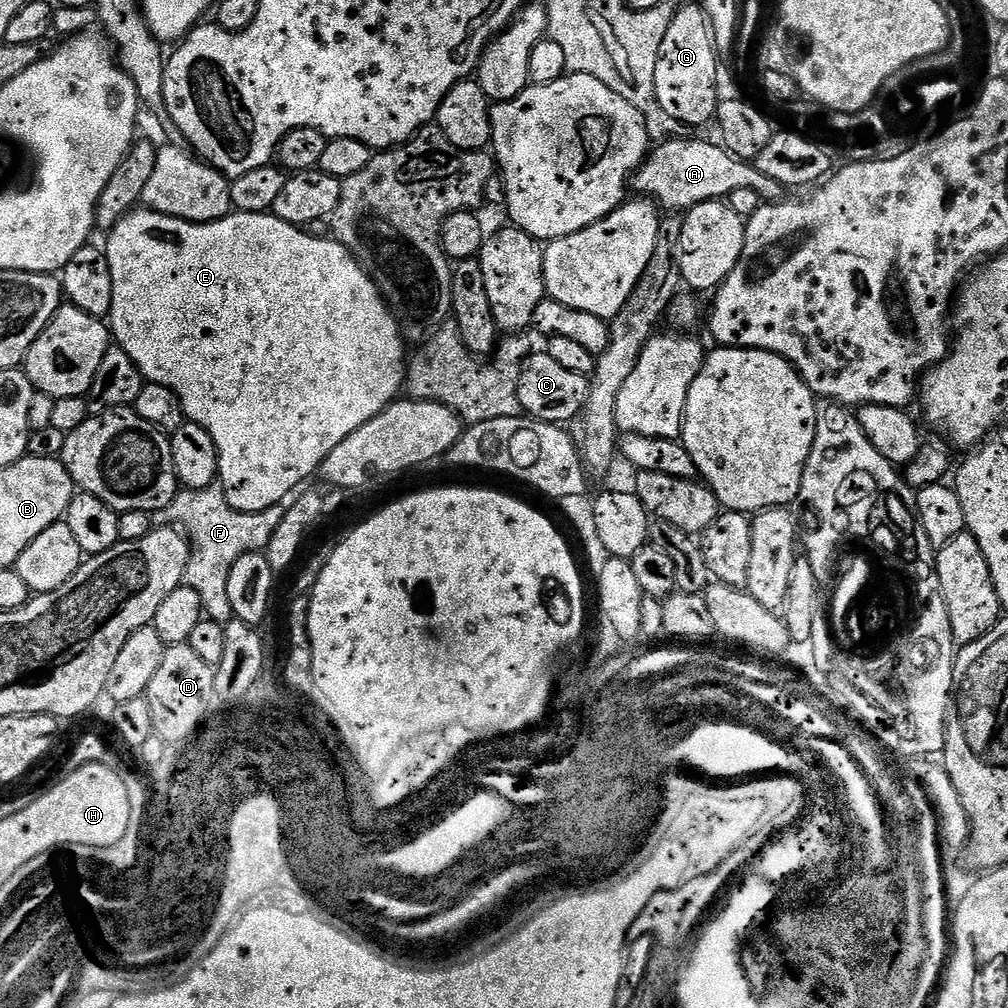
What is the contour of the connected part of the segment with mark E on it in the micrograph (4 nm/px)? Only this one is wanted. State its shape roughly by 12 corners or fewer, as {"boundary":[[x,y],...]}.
{"boundary":[[132,210],[111,335],[264,512],[406,384],[335,238]]}

